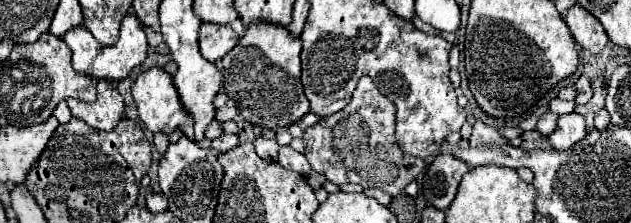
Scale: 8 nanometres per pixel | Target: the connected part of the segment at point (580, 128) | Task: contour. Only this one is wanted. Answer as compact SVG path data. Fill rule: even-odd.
M564 114L558 120L556 130L548 136L554 150L568 150L586 136L586 124L580 114Z

